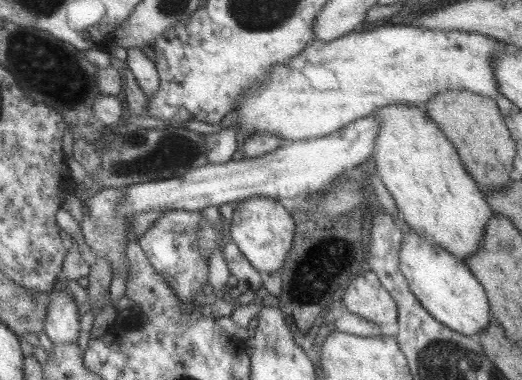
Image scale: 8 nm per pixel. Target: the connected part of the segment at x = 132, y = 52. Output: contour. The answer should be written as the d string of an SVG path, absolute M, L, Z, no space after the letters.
M127 48L125 64L135 76L135 82L145 98L153 98L155 90L159 88L159 77L154 63L151 63L139 48Z

